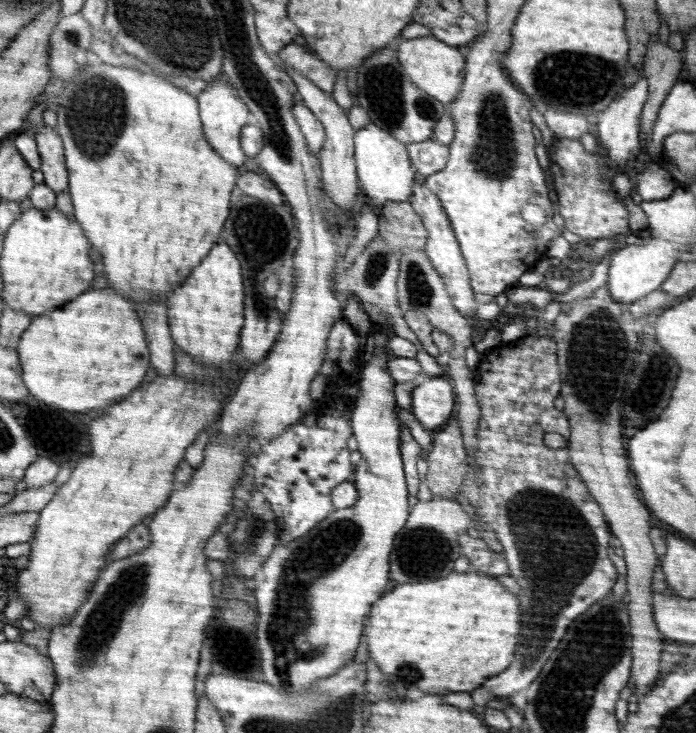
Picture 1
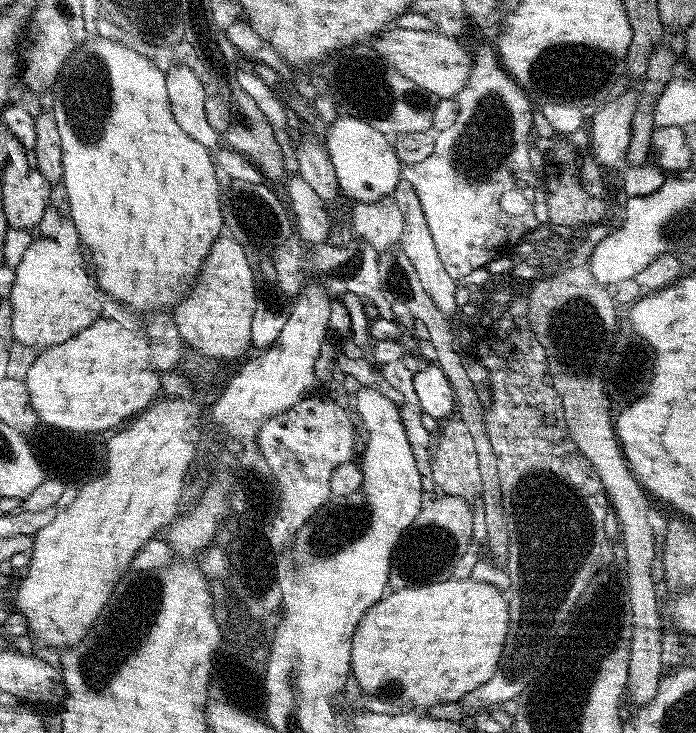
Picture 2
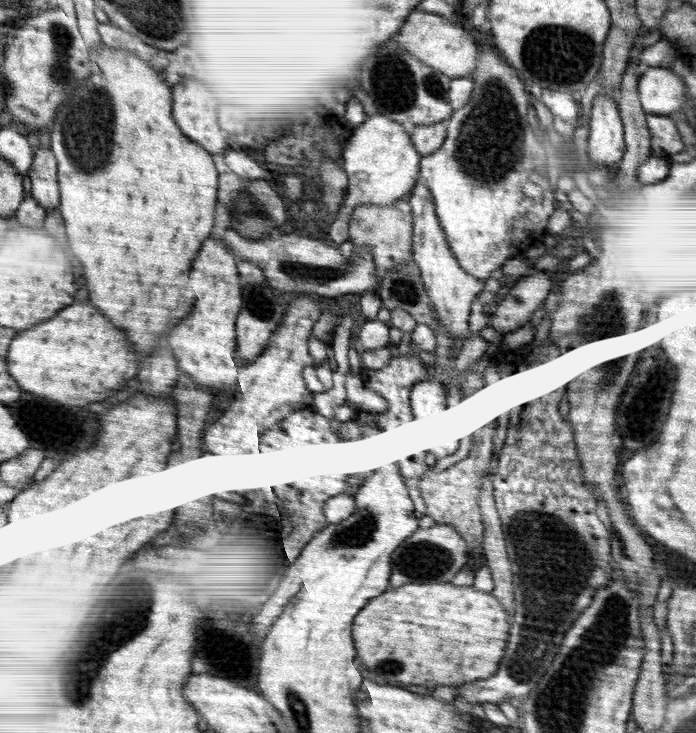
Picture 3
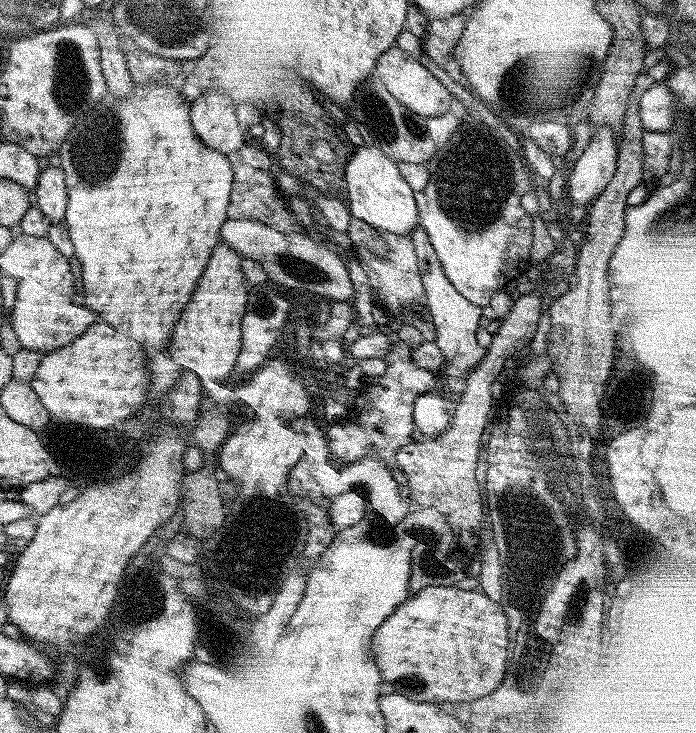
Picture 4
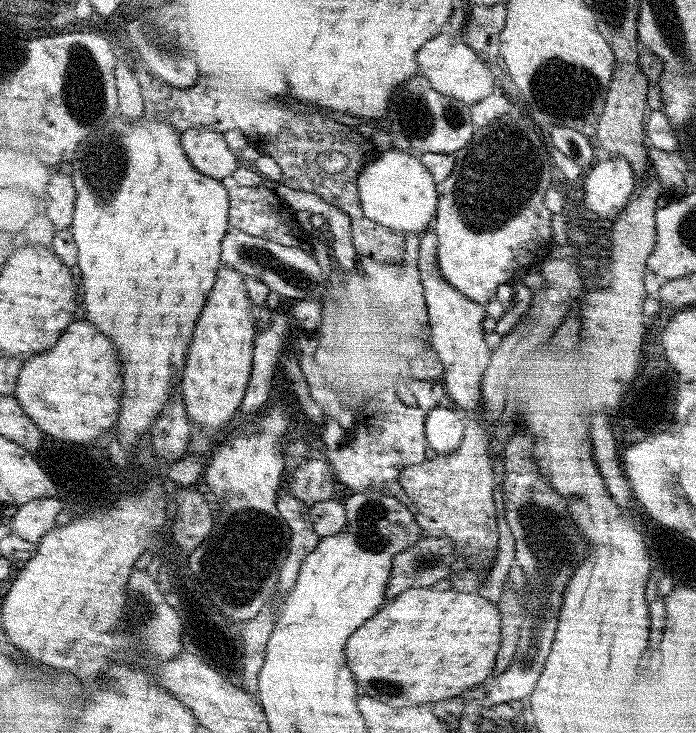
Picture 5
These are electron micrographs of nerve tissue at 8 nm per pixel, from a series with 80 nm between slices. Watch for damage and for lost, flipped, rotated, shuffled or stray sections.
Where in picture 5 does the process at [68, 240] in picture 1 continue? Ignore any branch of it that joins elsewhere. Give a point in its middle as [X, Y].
[33, 302]

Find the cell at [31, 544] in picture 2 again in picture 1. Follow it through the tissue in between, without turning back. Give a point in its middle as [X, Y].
[19, 528]

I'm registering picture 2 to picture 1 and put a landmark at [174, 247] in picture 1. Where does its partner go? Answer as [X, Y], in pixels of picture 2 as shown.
[173, 236]

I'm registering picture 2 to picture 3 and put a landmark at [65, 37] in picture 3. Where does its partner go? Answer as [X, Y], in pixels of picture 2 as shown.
[67, 16]

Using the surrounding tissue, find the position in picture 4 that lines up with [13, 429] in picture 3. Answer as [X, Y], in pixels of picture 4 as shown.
[39, 449]

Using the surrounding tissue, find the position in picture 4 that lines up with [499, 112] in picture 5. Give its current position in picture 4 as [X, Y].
[463, 126]

